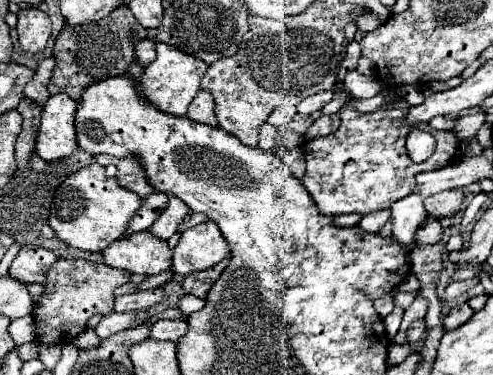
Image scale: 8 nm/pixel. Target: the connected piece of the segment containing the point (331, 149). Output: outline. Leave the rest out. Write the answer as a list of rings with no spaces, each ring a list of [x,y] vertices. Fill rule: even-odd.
[[[405,101],[389,103],[389,107],[377,109],[373,113],[359,113],[351,107],[341,107],[341,125],[335,133],[305,141],[303,151],[307,159],[307,173],[301,183],[323,215],[367,215],[379,209],[389,209],[397,199],[401,199],[401,183],[407,177],[409,169],[441,169],[453,163],[455,155],[461,149],[457,135],[453,131],[433,131],[425,123],[413,127],[429,131],[437,141],[437,149],[423,163],[411,161],[405,149],[405,139],[411,129],[411,125],[403,121],[407,107],[409,105]]]

